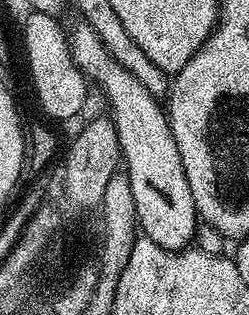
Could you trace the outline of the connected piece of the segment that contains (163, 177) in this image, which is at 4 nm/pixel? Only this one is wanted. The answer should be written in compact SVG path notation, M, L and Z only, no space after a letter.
M77 22L73 32L71 28L67 37L69 49L73 52L73 58L81 73L104 91L108 104L107 110L116 126L119 138L123 168L129 174L131 194L135 194L137 223L144 239L163 246L169 252L180 252L190 247L197 234L199 217L195 202L191 198L191 186L187 186L187 178L183 170L183 162L179 158L179 150L175 146L175 138L171 134L168 115L163 111L162 105L161 108L157 105L160 104L158 99L150 95L147 88L139 82L139 78L134 78L127 70L123 70L123 66L119 66L119 62L115 62L115 58L111 58L111 54L103 46L99 34L95 34L95 30L91 30L89 24Z

